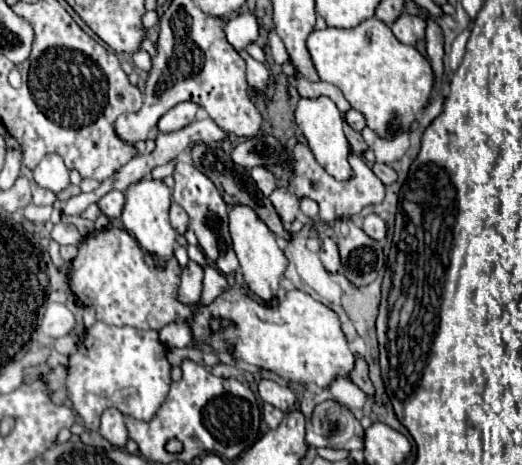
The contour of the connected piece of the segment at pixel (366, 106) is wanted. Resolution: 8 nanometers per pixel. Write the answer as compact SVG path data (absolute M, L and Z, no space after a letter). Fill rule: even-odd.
M368 18L350 30L314 30L308 36L308 50L320 80L338 86L380 138L394 138L400 128L408 130L416 114L428 106L434 86L430 62L414 46L402 44L378 18Z

